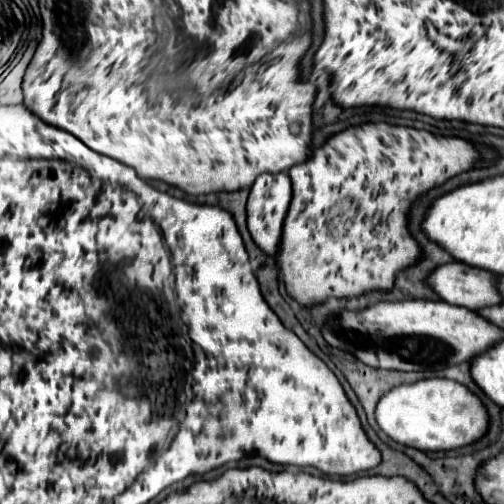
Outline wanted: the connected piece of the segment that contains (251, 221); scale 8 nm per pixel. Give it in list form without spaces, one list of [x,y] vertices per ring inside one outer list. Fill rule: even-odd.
[[[287,172],[261,174],[251,186],[249,200],[247,200],[247,226],[249,226],[249,232],[255,244],[271,256],[275,256],[281,248],[283,224],[285,224],[291,198],[293,198],[293,188],[291,188],[291,178],[287,176]]]

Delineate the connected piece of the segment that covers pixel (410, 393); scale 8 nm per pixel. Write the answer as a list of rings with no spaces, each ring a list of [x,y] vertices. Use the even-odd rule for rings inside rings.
[[[427,378],[387,390],[375,408],[379,428],[403,446],[417,450],[451,450],[475,442],[485,434],[487,412],[481,400],[463,384],[447,378]]]

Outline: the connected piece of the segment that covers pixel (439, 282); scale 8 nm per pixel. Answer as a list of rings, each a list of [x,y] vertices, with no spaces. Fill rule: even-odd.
[[[447,262],[429,274],[425,284],[443,302],[477,310],[477,306],[495,306],[501,302],[501,298],[493,294],[493,278],[497,276],[485,270],[473,270],[471,266],[461,266],[461,262]]]

